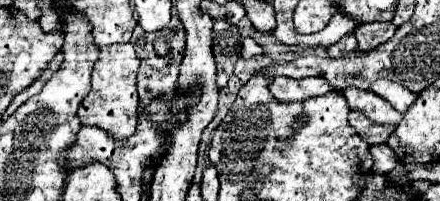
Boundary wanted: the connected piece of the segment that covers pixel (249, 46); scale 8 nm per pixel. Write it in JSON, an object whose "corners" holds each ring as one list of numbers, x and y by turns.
{"corners":[[246,37,241,45,241,55,248,59,252,56,262,54,263,49,252,38]]}

